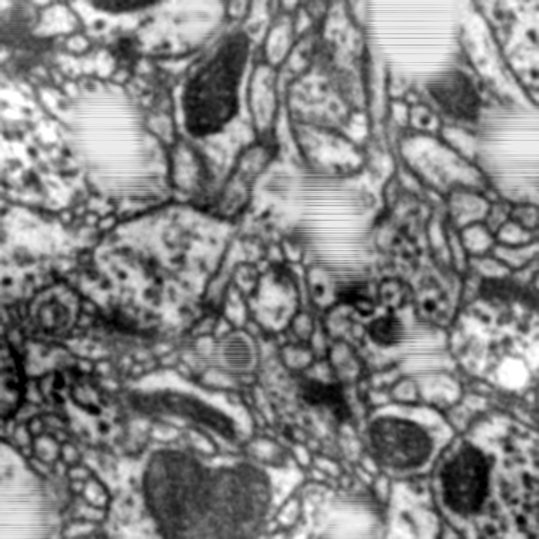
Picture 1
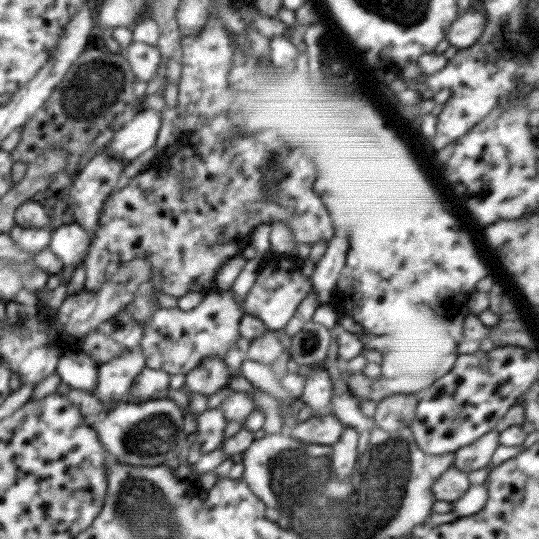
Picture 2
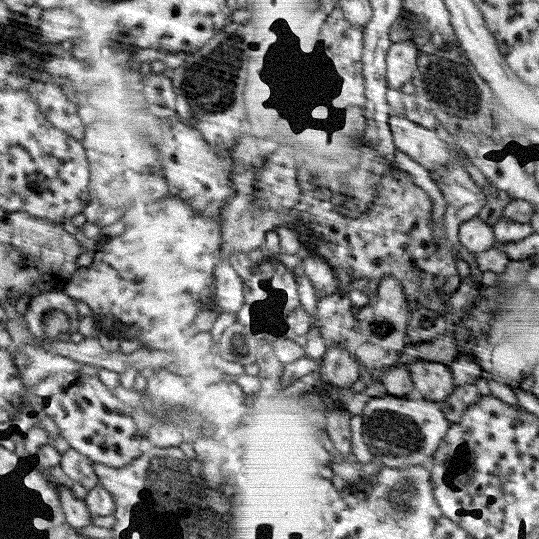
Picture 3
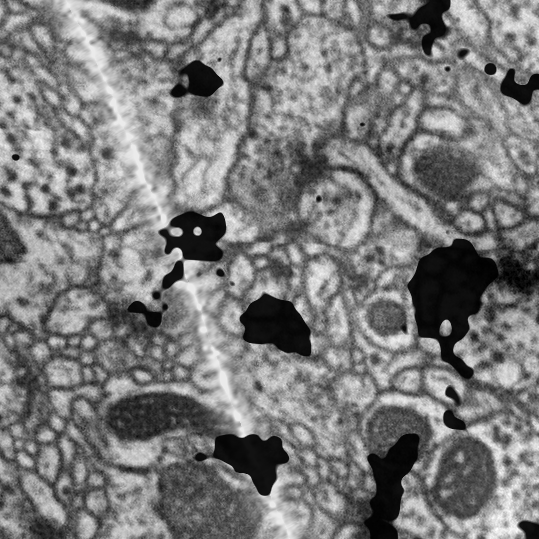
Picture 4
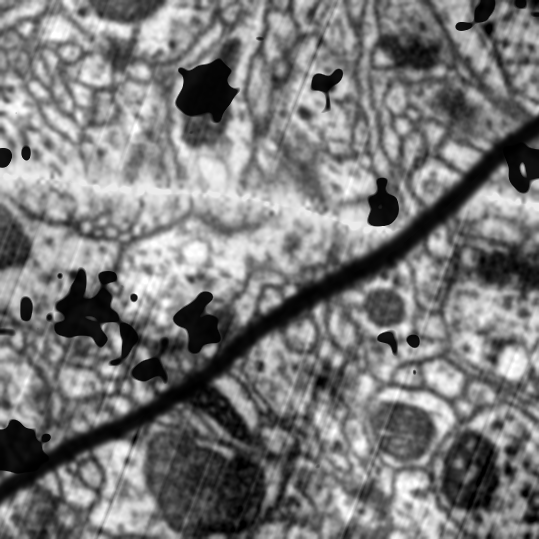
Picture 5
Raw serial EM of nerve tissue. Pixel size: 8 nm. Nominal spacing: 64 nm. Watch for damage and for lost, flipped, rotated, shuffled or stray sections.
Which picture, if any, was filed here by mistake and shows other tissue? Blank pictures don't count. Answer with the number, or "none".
none

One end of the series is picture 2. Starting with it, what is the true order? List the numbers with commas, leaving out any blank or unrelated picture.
2, 3, 1, 5, 4

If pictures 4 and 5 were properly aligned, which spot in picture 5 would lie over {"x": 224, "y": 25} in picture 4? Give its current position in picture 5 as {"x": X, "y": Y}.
{"x": 222, "y": 40}

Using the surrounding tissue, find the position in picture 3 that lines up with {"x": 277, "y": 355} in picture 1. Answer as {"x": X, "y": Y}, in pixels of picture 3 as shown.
{"x": 274, "y": 348}

